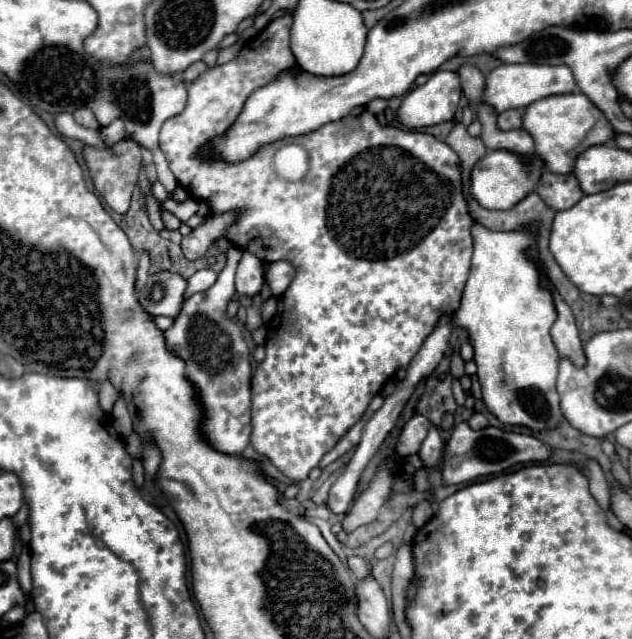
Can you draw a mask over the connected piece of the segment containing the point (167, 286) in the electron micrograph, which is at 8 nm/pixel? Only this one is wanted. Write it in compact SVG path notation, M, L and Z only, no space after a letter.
M161 271L149 275L145 287L139 291L139 301L143 309L151 315L177 317L181 313L185 301L187 279L179 273Z

